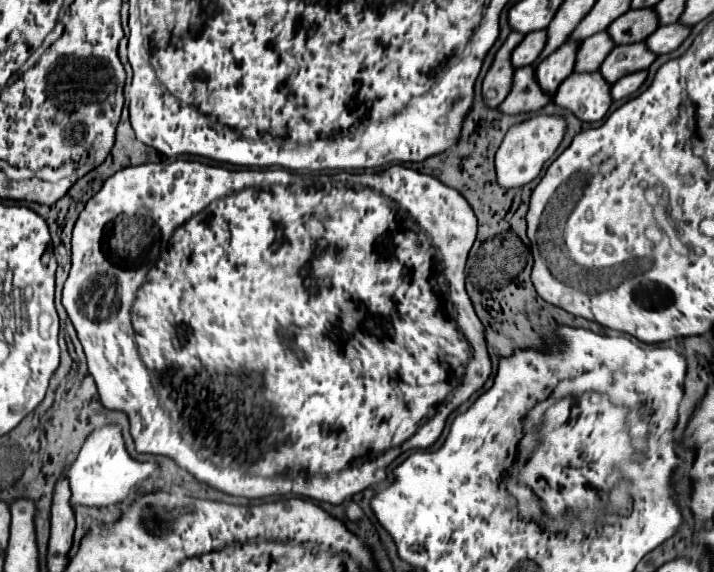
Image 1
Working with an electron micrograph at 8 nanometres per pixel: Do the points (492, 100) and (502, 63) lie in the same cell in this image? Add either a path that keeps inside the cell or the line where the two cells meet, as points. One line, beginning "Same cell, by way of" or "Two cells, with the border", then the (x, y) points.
Same cell, by way of (498, 99), (507, 69)

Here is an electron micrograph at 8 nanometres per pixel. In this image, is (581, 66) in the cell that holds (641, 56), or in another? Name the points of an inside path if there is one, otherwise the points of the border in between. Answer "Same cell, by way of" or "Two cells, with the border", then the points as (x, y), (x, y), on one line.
Two cells, with the border (599, 71), (599, 67), (604, 63), (604, 60), (607, 58), (607, 55), (615, 48), (615, 45)

